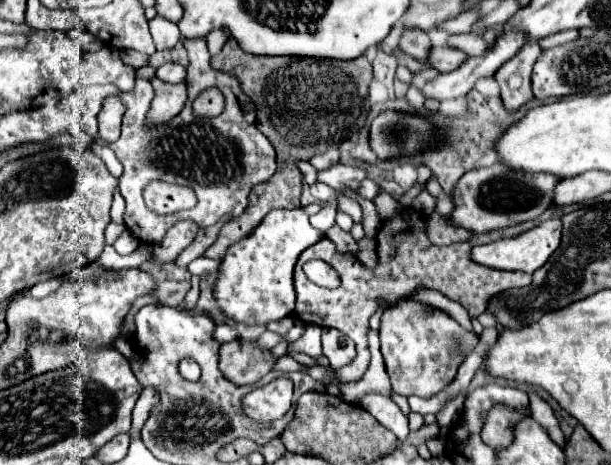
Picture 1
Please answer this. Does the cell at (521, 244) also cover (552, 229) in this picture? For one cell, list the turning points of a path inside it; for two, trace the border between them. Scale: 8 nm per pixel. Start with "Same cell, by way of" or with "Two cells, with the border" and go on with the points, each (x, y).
Same cell, by way of (537, 235)

